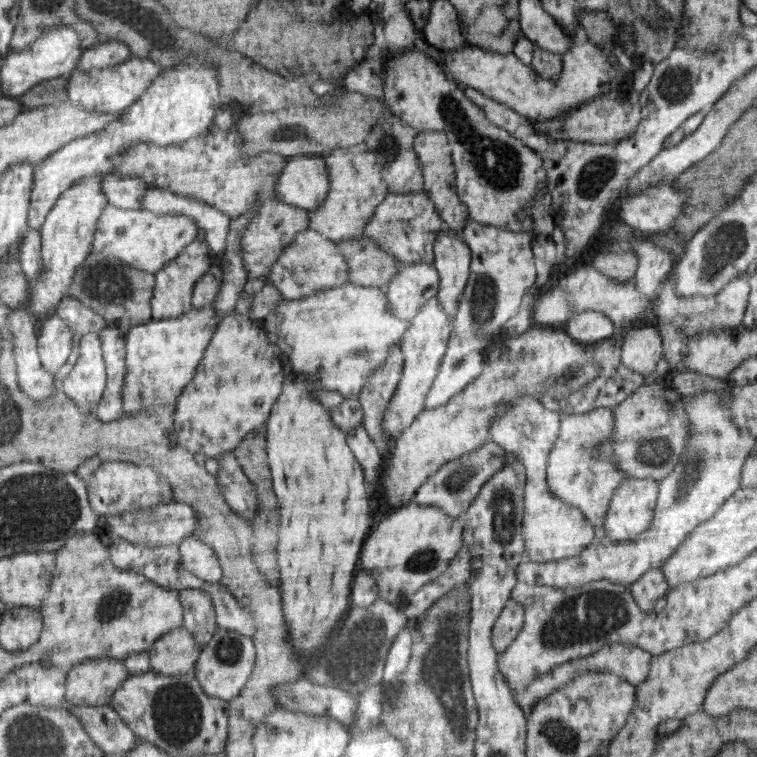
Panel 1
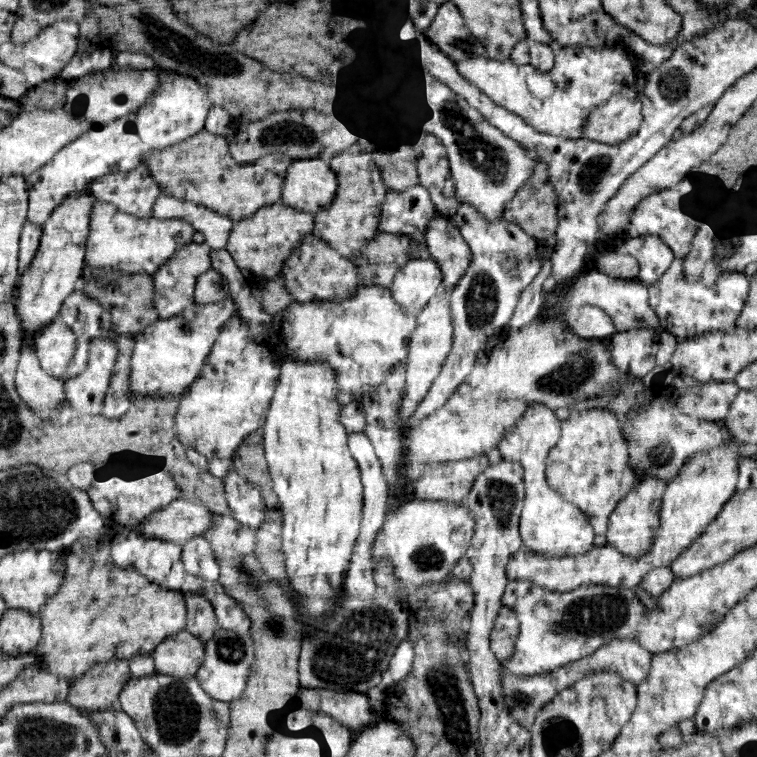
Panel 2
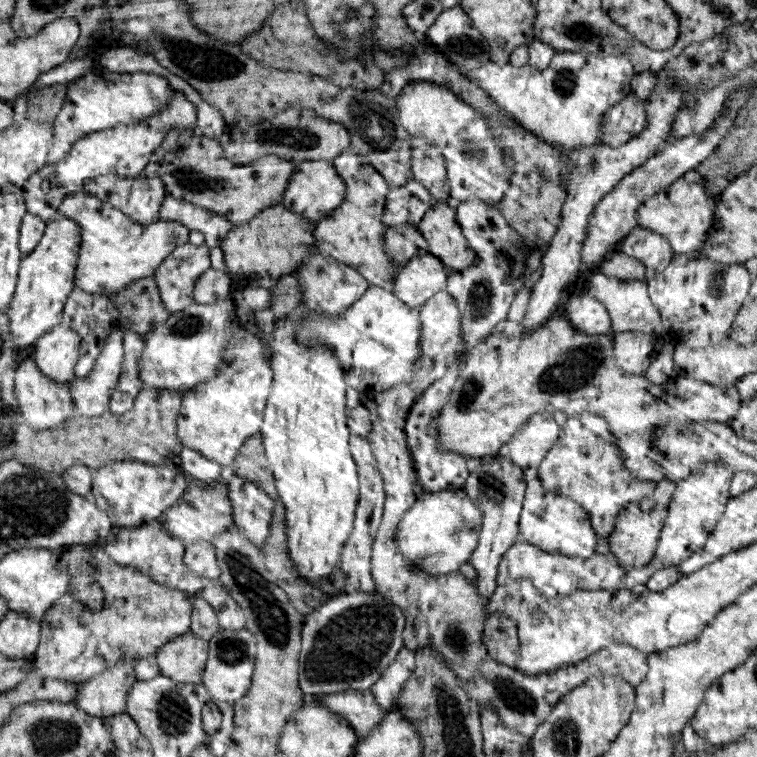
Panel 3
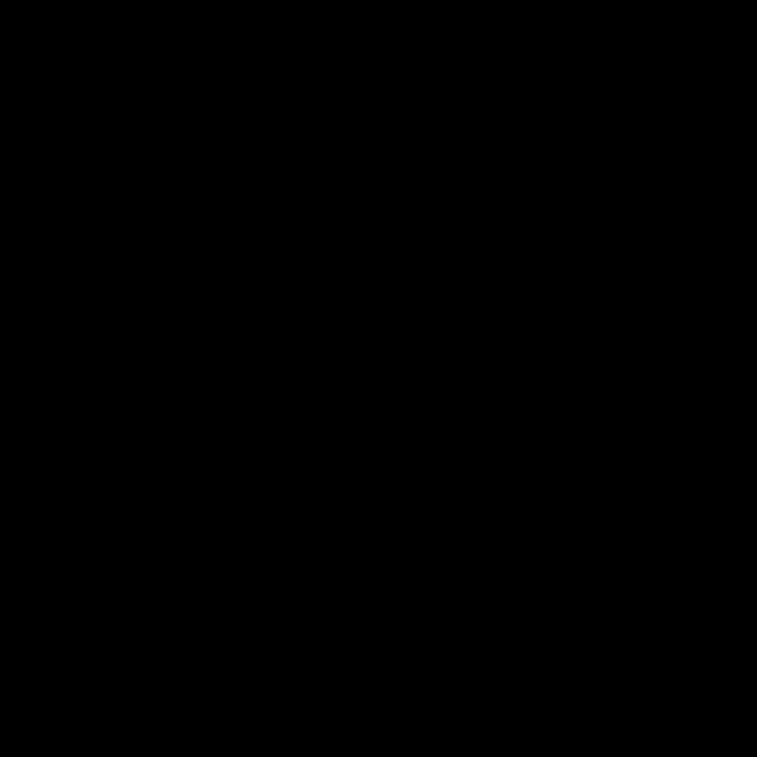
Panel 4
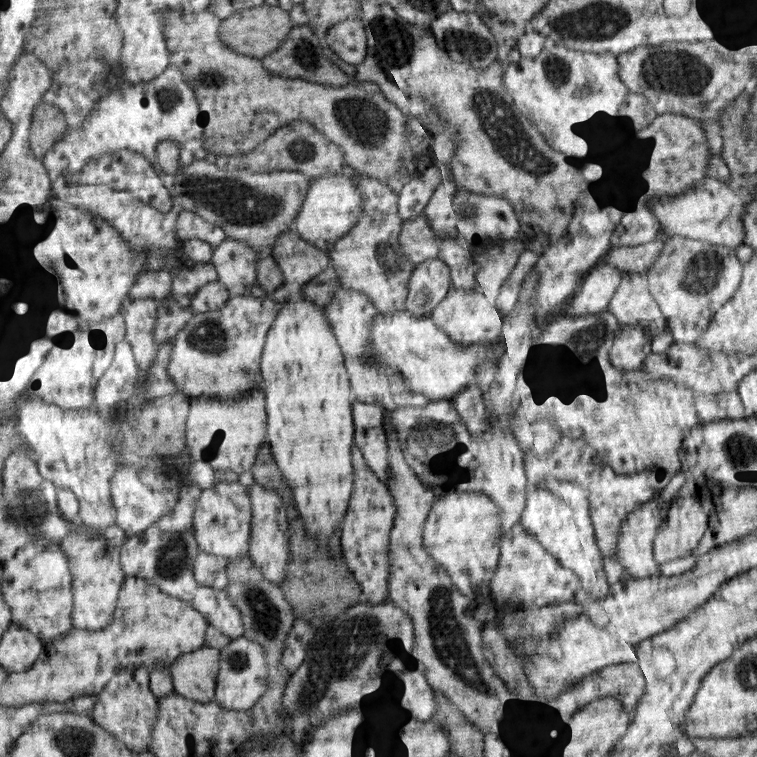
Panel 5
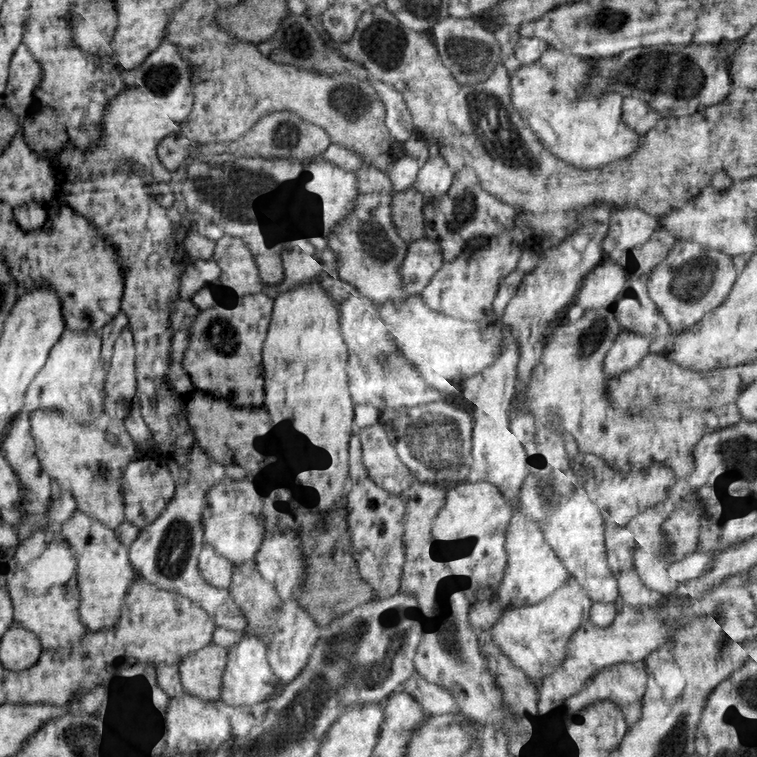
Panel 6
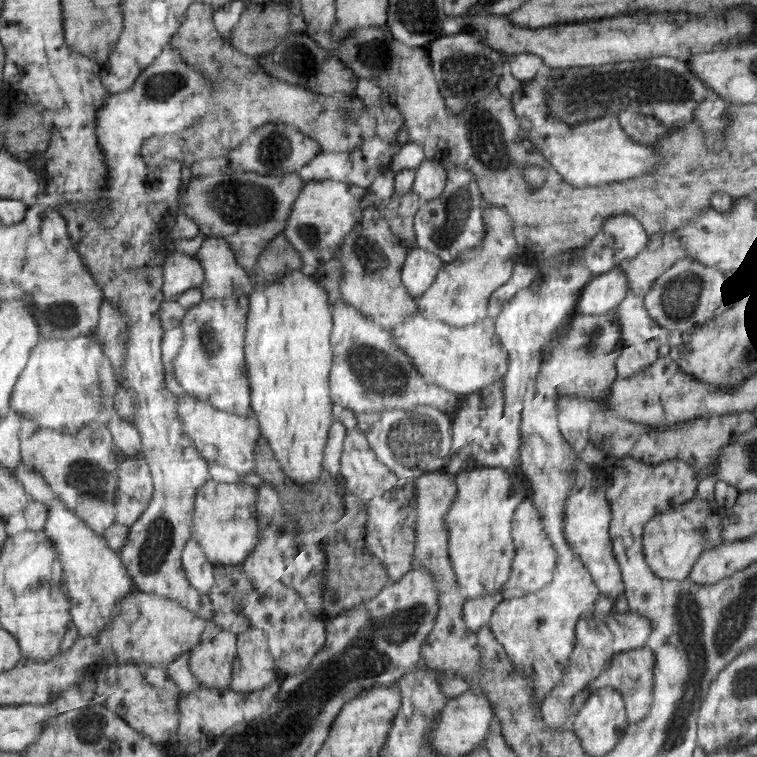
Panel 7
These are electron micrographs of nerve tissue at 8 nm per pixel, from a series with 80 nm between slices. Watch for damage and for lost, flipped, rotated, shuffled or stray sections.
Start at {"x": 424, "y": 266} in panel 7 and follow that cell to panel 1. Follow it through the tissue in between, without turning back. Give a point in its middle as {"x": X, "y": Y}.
{"x": 413, "y": 284}

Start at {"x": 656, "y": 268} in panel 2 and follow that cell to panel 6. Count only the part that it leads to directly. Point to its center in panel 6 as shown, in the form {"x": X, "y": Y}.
{"x": 628, "y": 228}

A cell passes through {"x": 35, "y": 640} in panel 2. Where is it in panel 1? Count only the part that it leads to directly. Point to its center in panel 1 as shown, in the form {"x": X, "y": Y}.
{"x": 21, "y": 627}

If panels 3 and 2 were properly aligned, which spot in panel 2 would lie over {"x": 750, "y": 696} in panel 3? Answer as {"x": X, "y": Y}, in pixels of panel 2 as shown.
{"x": 750, "y": 696}

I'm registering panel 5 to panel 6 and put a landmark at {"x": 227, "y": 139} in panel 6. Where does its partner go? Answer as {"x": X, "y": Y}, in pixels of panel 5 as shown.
{"x": 237, "y": 155}

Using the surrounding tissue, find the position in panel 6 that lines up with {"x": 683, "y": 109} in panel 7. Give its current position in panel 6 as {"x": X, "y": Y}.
{"x": 688, "y": 96}

